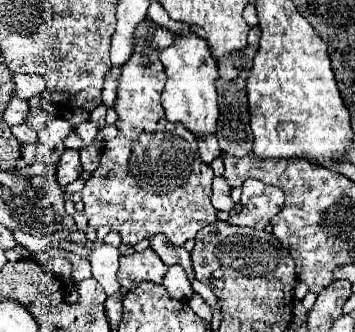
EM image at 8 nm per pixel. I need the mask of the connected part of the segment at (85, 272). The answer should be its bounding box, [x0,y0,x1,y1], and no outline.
[67,253,91,283]

